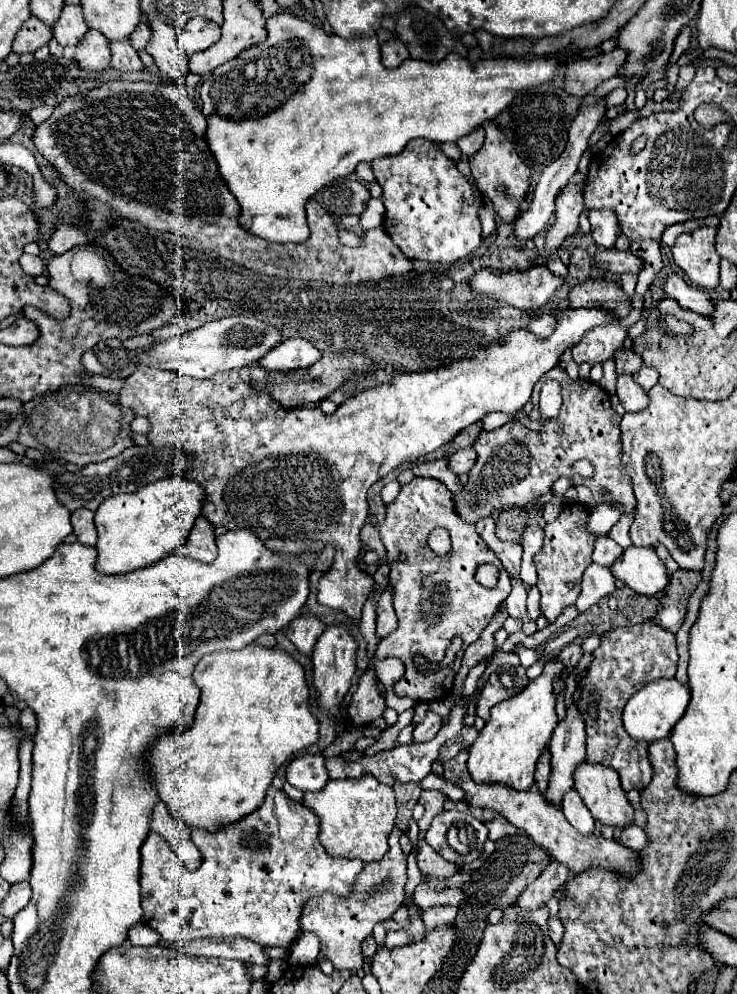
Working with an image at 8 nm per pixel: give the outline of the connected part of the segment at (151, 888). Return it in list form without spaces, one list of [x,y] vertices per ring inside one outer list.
[[[269,788],[261,808],[243,820],[225,826],[217,834],[193,828],[191,840],[201,852],[197,870],[187,870],[183,860],[173,852],[167,840],[159,834],[149,834],[141,846],[141,904],[145,910],[143,922],[161,934],[163,942],[197,940],[209,936],[243,936],[261,946],[287,948],[297,938],[301,904],[317,894],[333,892],[349,896],[357,874],[363,870],[361,860],[333,858],[319,842],[319,818],[301,802],[293,802],[283,790]]]

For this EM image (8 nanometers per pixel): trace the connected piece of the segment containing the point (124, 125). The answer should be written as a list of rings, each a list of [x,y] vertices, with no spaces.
[[[107,82],[95,90],[89,90],[85,96],[73,96],[63,100],[51,114],[51,118],[37,126],[33,142],[37,150],[59,170],[65,184],[69,184],[79,200],[89,210],[91,226],[75,228],[61,226],[49,240],[49,250],[53,254],[65,254],[75,246],[85,246],[91,242],[93,234],[109,226],[111,218],[133,218],[143,226],[153,226],[161,232],[173,232],[177,236],[197,240],[205,248],[217,252],[219,256],[233,260],[235,264],[247,266],[255,272],[279,278],[297,278],[297,280],[323,280],[329,284],[357,284],[367,280],[381,280],[387,276],[397,276],[411,272],[411,262],[401,254],[395,242],[385,234],[383,228],[375,228],[363,234],[363,244],[359,248],[349,248],[339,242],[339,228],[329,212],[317,202],[307,202],[307,224],[311,228],[311,238],[301,244],[275,244],[261,240],[245,232],[239,222],[239,206],[233,194],[229,194],[223,178],[217,172],[215,158],[205,142],[205,116],[201,110],[185,98],[181,112],[177,114],[153,114],[153,84],[147,82]]]

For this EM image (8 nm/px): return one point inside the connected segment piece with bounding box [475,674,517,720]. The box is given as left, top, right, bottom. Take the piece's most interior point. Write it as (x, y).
(493, 692)

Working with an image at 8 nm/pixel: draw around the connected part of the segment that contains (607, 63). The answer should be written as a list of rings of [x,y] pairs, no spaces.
[[[619,48],[607,54],[599,54],[593,58],[583,58],[583,60],[569,60],[567,70],[565,70],[565,84],[563,88],[571,96],[585,96],[593,92],[601,82],[613,78],[621,64],[625,62],[627,54]]]

